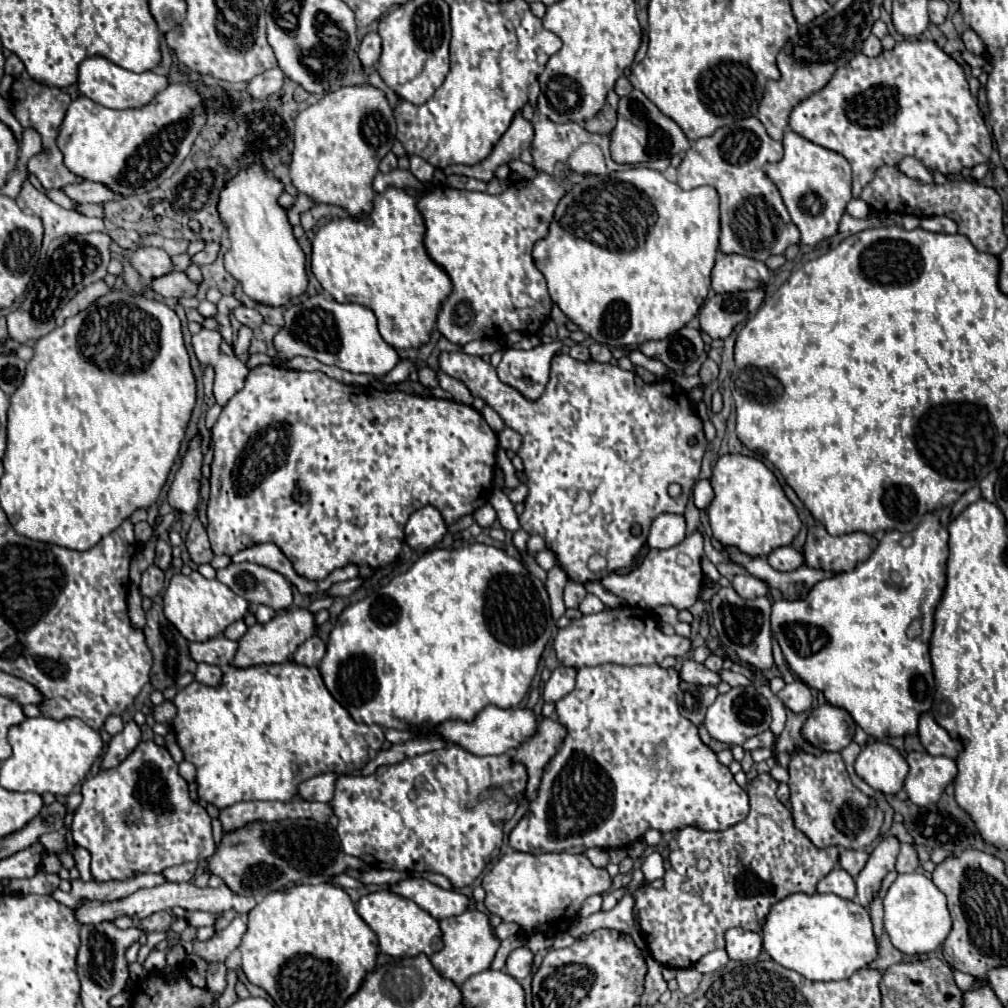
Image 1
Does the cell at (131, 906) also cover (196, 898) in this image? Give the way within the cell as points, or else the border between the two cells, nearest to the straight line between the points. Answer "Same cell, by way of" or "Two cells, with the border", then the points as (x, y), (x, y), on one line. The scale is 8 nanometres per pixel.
Same cell, by way of (146, 897), (168, 897)

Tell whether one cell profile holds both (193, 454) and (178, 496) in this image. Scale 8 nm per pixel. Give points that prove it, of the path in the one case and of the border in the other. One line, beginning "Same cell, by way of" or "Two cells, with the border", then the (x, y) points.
Same cell, by way of (189, 474)

